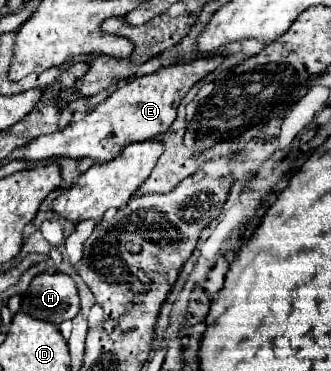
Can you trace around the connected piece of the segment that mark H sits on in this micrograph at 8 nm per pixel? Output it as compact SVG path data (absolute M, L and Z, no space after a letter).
M40 273L22 295L22 311L36 319L60 325L78 315L80 297L76 283L64 273Z

